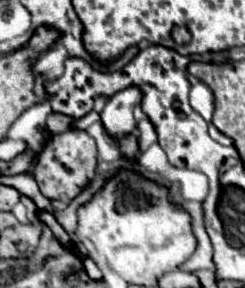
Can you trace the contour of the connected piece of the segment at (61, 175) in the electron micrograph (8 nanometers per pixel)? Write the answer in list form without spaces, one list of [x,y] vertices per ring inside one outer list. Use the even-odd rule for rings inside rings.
[[[50,114],[50,122],[46,122],[46,128],[50,132],[50,140],[46,142],[46,146],[42,148],[42,152],[38,154],[38,160],[36,160],[36,166],[32,170],[36,182],[38,182],[38,188],[40,192],[50,198],[50,200],[62,200],[62,196],[66,198],[76,198],[84,188],[90,186],[94,174],[96,174],[96,166],[98,166],[98,150],[96,150],[96,142],[94,138],[86,132],[86,130],[78,130],[72,126],[74,118],[66,116],[66,114]]]

